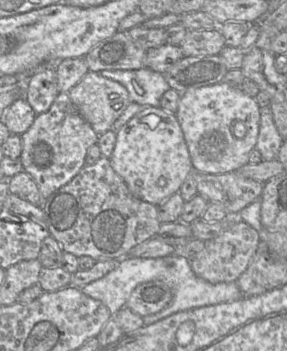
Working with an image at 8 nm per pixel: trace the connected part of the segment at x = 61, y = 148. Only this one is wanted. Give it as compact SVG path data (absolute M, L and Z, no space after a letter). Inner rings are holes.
M60 92L48 111L37 114L33 124L21 135L20 160L23 171L35 181L41 196L47 199L67 184L86 165L87 150L98 143L99 135L80 115L68 92Z

